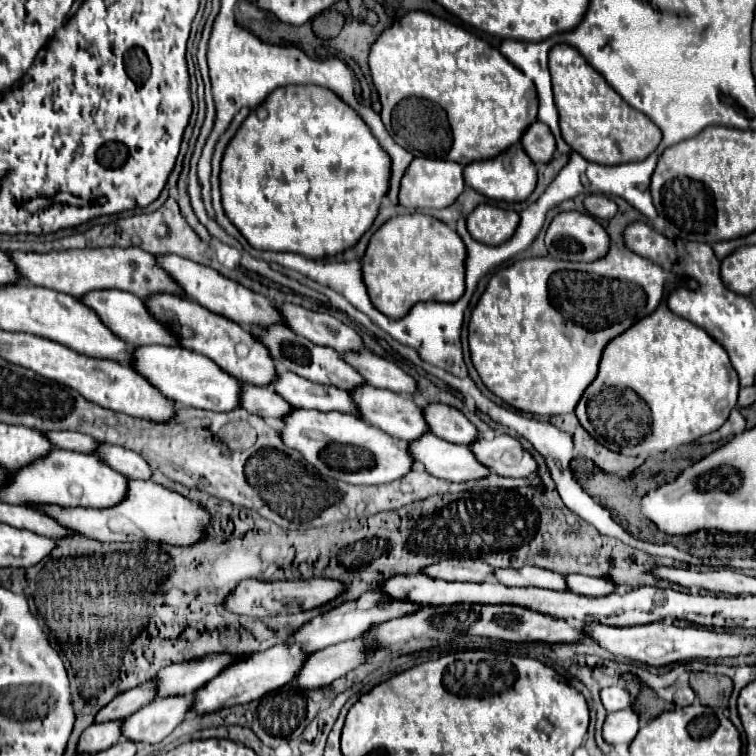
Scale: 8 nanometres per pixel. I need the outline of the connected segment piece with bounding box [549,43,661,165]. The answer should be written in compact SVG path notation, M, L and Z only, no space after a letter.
M567 43L555 45L549 51L549 71L561 135L573 151L583 155L587 161L601 165L641 161L655 151L661 141L659 127L641 111L629 107L577 49Z

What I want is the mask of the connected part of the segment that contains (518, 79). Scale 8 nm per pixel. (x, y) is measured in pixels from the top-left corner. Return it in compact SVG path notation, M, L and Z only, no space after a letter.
M413 11L413 13L407 13L405 17L401 17L399 21L395 21L389 29L385 29L377 41L373 43L371 51L369 51L369 69L371 69L371 77L373 77L373 83L375 83L375 89L379 93L379 101L381 101L381 119L389 131L389 135L393 137L393 141L397 145L401 145L403 149L407 149L409 153L413 153L415 157L429 157L429 159L451 159L459 165L469 165L473 161L479 161L479 159L489 159L489 157L495 157L499 155L501 151L505 151L509 145L517 143L523 135L523 131L533 123L537 121L537 91L535 91L535 85L533 85L533 79L527 77L525 73L521 73L515 65L509 63L509 59L505 59L495 47L491 47L487 41L479 39L477 35L473 35L471 31L459 27L459 25L453 25L445 19L439 19L431 13L425 13L425 11Z

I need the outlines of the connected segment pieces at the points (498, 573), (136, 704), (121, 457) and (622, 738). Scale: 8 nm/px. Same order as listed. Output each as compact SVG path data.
M525 565L521 569L495 569L493 577L505 587L545 587L565 591L565 577L547 569Z
M147 681L135 689L129 689L121 695L117 695L101 713L97 713L93 723L103 723L103 721L121 721L129 715L133 715L137 709L141 709L145 703L149 703L155 697L155 683Z
M101 443L95 449L95 455L101 461L105 461L105 465L109 465L113 471L125 475L127 479L151 479L151 469L139 453L133 453L117 445Z
M633 709L609 713L603 723L603 739L609 745L631 743L633 737L637 735L637 731L639 731L639 717L635 715Z

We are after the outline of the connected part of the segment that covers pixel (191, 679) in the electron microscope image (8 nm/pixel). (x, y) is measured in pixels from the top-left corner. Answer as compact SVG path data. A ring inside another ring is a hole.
M207 655L203 659L193 659L177 665L167 665L157 673L157 681L161 681L161 693L157 697L173 697L195 693L203 685L207 685L213 677L217 677L227 665L231 665L235 657L231 655Z

